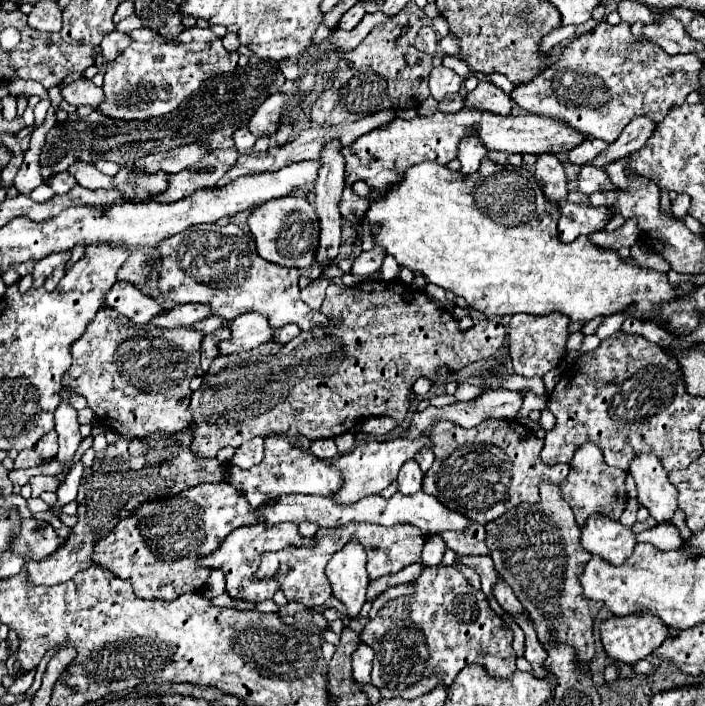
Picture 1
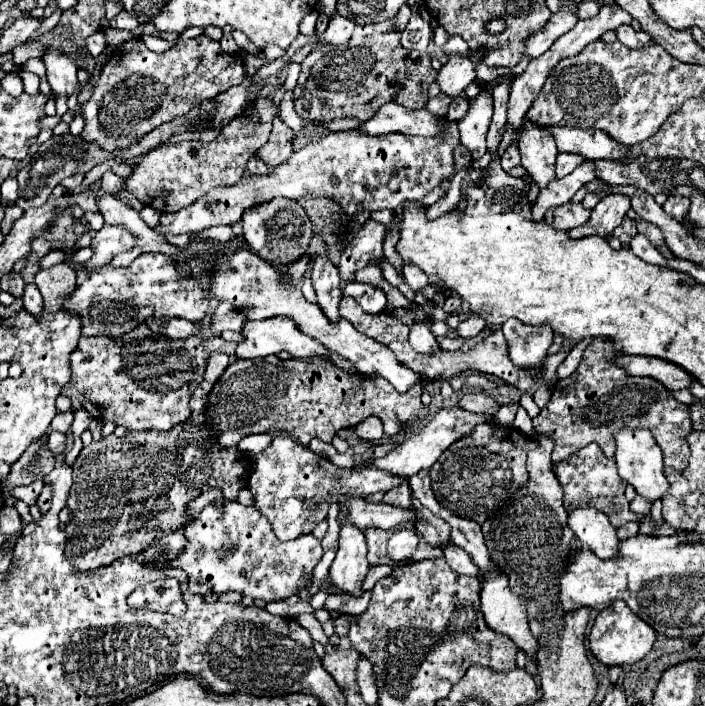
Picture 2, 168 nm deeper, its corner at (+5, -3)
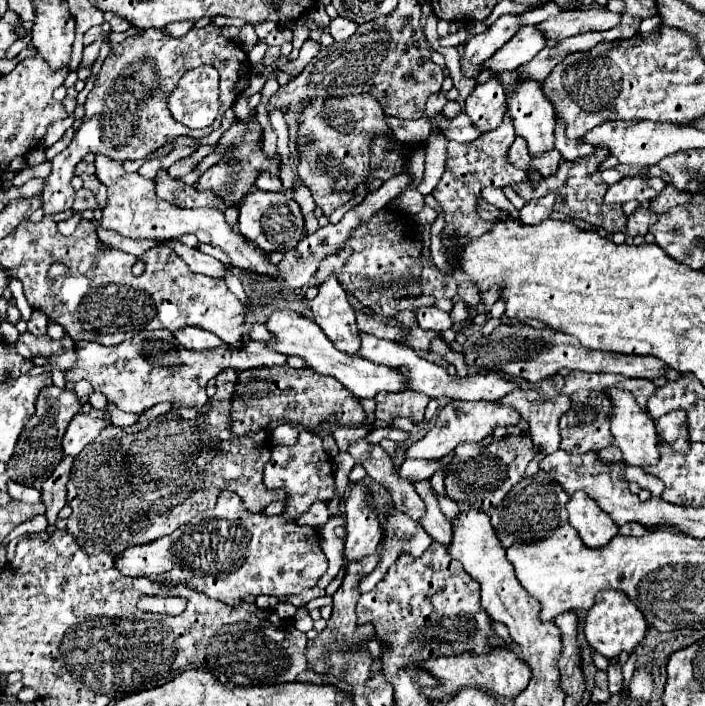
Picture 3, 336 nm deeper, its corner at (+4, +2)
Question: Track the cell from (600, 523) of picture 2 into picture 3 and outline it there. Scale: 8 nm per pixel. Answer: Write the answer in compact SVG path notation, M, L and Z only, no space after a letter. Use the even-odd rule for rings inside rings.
M575 491L567 501L569 523L587 547L603 547L619 533L613 519L583 491Z

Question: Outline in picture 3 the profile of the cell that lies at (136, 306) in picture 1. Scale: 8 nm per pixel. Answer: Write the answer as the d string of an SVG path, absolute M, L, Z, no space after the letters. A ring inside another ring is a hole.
M185 327L173 335L179 345L183 345L185 349L193 349L193 351L203 351L203 349L213 349L213 347L225 345L221 339L217 339L217 335L213 335L205 329L197 329L197 327Z

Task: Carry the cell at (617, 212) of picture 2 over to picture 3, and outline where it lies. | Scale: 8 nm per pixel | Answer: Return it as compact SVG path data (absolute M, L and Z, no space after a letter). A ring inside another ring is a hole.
M635 175L635 177L625 177L619 183L611 185L605 195L605 203L627 203L631 199L651 201L655 197L657 197L657 191L647 185L647 177Z

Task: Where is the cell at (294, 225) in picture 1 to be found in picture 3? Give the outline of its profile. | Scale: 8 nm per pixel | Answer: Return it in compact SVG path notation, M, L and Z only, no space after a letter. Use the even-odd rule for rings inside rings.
M255 189L243 199L243 203L239 207L241 235L245 239L253 241L257 247L261 247L267 253L291 251L299 243L303 229L305 229L305 223L303 223L303 215L301 215L299 205L291 197L287 197L285 193L269 193L269 191Z

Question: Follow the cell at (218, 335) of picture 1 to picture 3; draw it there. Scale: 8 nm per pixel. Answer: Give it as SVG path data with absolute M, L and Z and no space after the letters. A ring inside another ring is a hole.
M225 369L215 377L215 381L217 393L209 403L205 403L205 407L169 411L165 415L139 421L131 427L111 425L75 457L67 483L67 503L73 509L71 517L67 519L67 531L77 539L83 551L89 555L117 555L133 545L169 535L177 527L189 523L193 515L215 507L221 491L237 493L245 507L253 513L261 513L273 501L285 501L285 491L269 491L263 485L263 467L269 461L271 451L269 431L265 429L245 437L237 437L229 431L229 403L237 383L237 371Z

